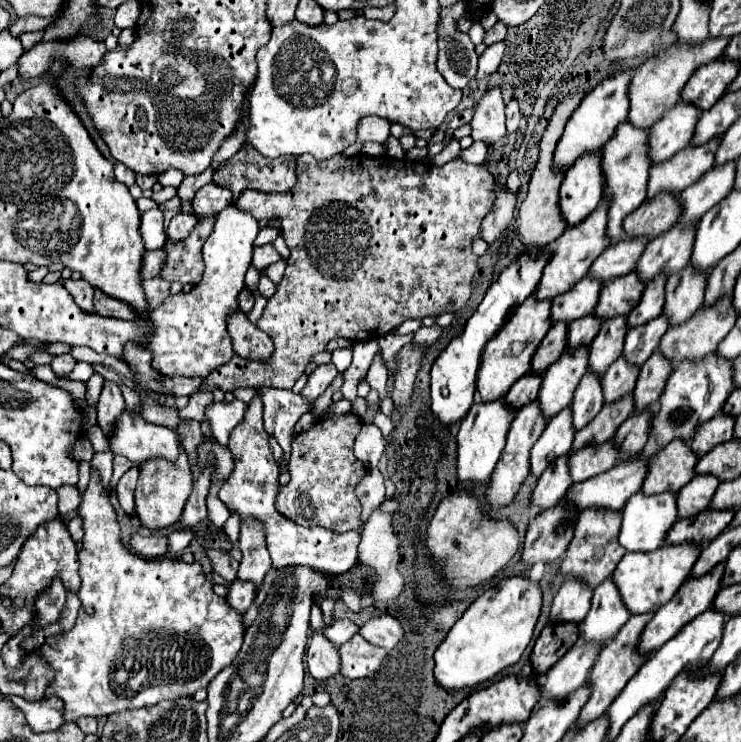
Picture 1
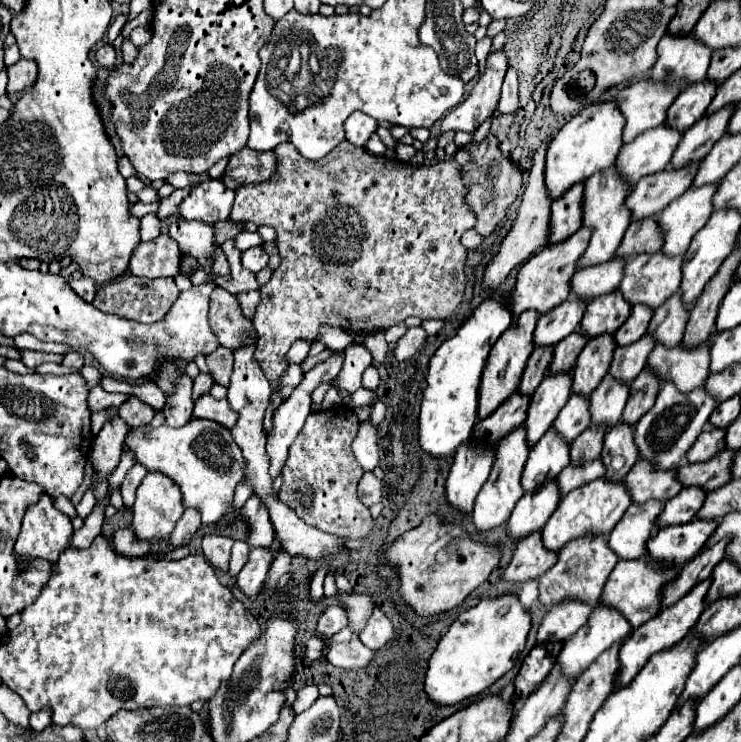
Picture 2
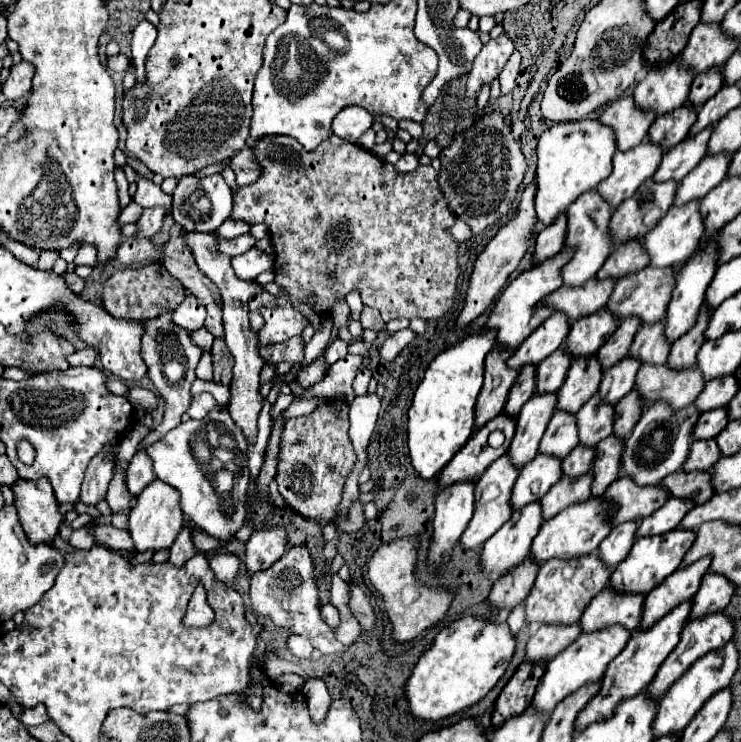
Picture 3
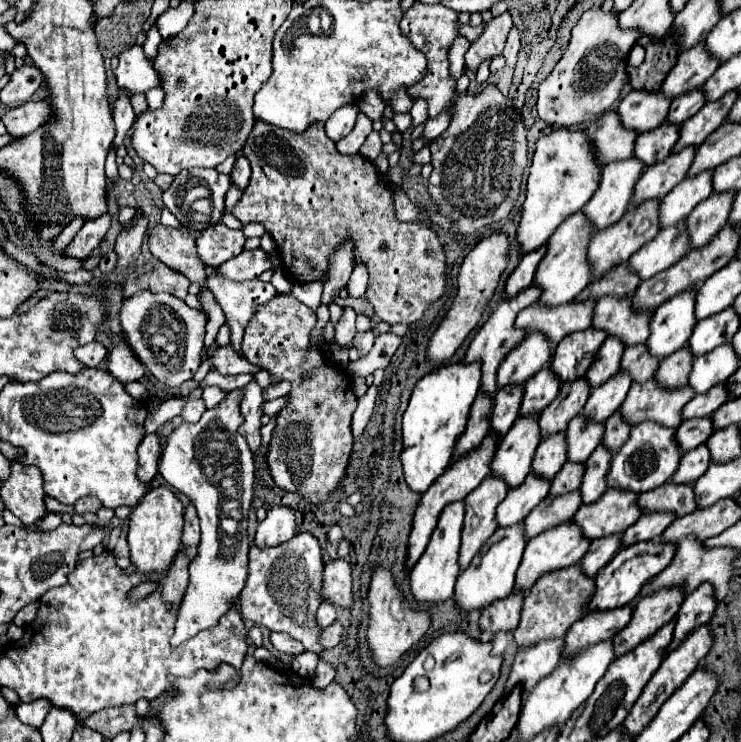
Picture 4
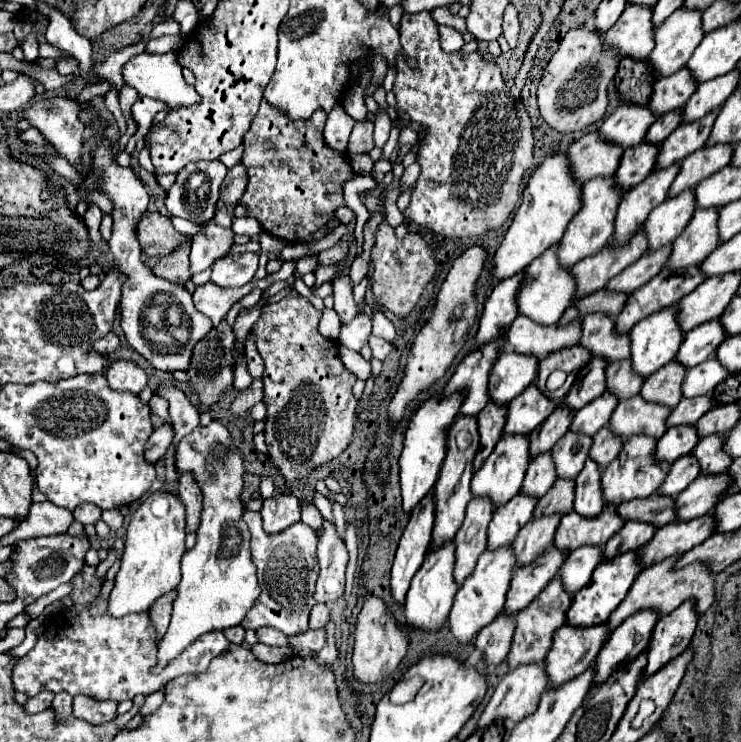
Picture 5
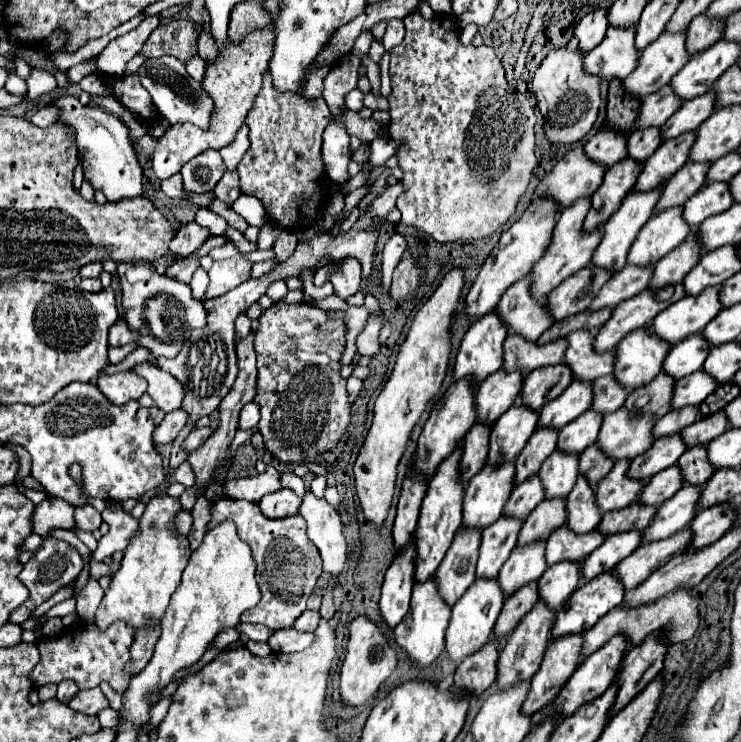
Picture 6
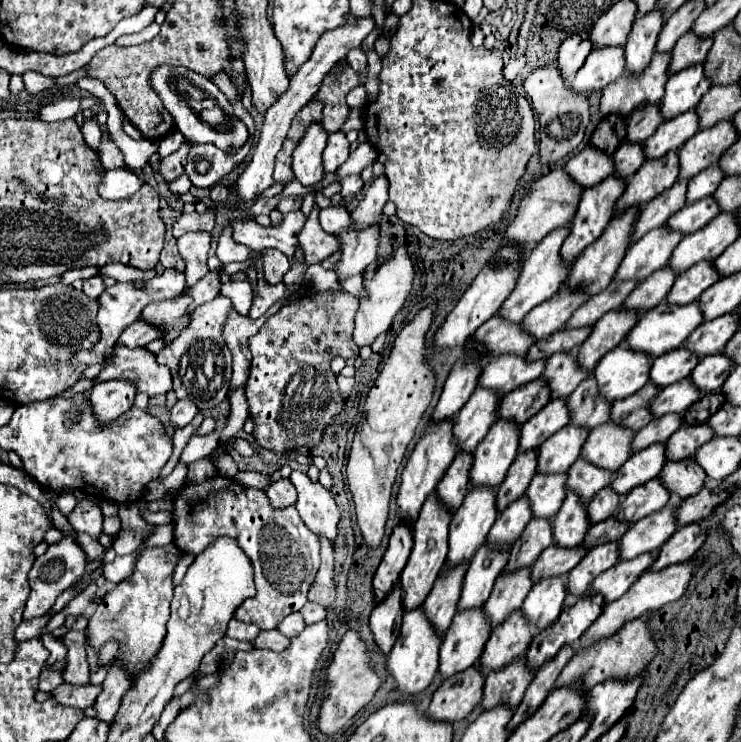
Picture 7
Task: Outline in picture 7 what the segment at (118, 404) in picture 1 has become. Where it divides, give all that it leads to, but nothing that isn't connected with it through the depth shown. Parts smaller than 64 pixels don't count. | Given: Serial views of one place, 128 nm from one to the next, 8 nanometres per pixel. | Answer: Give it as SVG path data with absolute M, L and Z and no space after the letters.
M82 500L76 504L72 514L68 516L68 522L74 526L76 532L86 532L92 538L98 538L102 534L102 510L96 500Z

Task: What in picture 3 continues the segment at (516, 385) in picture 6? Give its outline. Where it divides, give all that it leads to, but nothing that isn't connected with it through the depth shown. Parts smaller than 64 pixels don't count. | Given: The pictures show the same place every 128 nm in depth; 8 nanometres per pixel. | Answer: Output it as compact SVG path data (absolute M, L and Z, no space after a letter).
M554 312L520 344L520 348L508 360L508 366L522 368L524 364L540 364L540 360L562 346L562 342L568 338L568 330L568 316L564 312Z

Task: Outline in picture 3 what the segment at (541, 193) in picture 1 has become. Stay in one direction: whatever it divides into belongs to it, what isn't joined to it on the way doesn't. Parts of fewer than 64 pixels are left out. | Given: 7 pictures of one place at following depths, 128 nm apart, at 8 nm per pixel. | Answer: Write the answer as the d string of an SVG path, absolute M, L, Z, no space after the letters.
M536 182L526 186L526 190L522 194L522 200L520 200L520 206L518 206L516 218L510 220L506 226L502 226L500 232L486 244L482 254L476 258L474 270L472 270L472 276L470 276L470 288L468 288L466 304L464 304L464 310L460 312L458 322L456 322L458 330L466 328L474 318L478 318L492 304L492 300L498 296L498 292L506 284L508 276L516 270L516 266L524 258L524 254L528 250L528 240L530 240L532 230L538 222L538 216L536 216L536 210L534 210L534 196L536 196Z

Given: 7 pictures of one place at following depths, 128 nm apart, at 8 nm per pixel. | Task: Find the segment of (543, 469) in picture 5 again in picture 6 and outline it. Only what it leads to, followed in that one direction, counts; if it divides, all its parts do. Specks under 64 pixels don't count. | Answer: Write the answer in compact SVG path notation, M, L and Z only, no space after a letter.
M534 474L512 490L512 496L504 508L504 514L524 520L542 500L544 500L544 486L540 482L540 476Z

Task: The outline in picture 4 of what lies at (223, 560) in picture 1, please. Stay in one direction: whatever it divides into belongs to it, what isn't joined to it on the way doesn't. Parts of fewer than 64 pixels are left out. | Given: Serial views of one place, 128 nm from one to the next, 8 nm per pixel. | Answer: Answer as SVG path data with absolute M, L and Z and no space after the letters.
M192 504L184 512L184 534L182 534L182 544L184 546L198 546L200 542L200 526L196 520L196 512Z

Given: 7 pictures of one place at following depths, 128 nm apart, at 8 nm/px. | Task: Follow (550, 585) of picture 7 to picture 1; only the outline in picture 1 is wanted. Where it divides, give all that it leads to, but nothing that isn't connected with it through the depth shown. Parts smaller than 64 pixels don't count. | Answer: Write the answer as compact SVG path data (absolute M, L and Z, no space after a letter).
M636 492L628 504L622 510L622 530L620 530L620 544L628 552L652 552L664 544L664 538L672 524L678 520L678 504L676 504L676 492L662 492L654 496L646 496L642 492Z

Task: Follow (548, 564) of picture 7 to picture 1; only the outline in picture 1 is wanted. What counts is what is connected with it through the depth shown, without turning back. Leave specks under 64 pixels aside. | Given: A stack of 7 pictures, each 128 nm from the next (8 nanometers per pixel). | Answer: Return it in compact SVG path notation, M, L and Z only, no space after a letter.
M672 440L658 454L650 456L650 466L646 480L642 484L644 494L660 494L660 492L680 492L694 476L694 466L698 462L698 454L692 452L688 442Z

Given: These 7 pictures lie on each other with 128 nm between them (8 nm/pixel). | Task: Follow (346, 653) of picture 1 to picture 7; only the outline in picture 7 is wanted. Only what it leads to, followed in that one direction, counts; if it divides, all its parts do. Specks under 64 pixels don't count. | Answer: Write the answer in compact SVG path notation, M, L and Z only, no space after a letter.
M212 478L198 486L186 484L174 498L174 544L184 554L198 556L218 536L232 536L254 564L256 596L238 606L234 618L258 624L262 630L276 628L288 614L306 602L308 588L320 568L320 542L292 508L274 510L262 490L244 488L230 478Z

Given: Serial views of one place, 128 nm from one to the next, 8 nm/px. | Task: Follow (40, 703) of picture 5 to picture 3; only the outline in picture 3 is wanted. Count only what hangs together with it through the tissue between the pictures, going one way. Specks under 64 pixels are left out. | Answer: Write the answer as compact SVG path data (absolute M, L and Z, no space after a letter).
M38 704L36 708L24 708L22 718L20 718L24 726L38 726L38 724L44 724L46 720L48 720L48 712L42 704Z

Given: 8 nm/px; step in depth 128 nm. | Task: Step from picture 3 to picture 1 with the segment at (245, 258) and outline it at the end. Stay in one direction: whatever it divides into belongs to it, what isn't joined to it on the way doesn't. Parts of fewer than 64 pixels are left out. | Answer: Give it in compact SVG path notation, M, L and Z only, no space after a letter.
M264 244L264 246L256 246L254 248L254 258L252 258L252 264L262 270L262 268L268 268L270 264L278 262L280 260L280 254L276 252L276 248L272 244Z

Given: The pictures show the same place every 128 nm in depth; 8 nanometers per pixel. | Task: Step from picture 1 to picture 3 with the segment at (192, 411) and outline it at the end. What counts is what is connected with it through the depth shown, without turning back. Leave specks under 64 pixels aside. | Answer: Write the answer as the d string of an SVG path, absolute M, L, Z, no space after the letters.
M204 352L202 354L200 364L196 368L196 376L200 380L212 380L212 358L210 358L210 352Z

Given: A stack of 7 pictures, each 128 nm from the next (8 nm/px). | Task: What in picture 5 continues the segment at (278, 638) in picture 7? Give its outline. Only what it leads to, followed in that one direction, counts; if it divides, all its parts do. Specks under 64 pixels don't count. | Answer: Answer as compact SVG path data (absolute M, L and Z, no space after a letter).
M308 630L300 636L290 638L290 648L310 648L310 650L320 650L326 644L326 630Z

